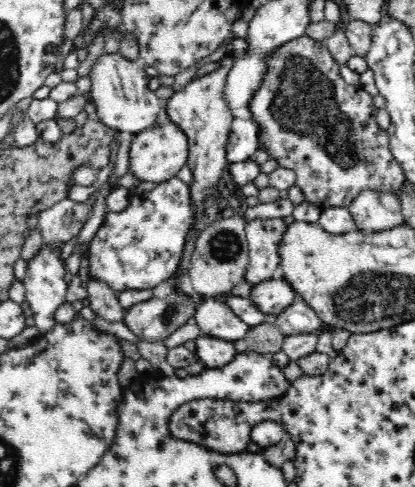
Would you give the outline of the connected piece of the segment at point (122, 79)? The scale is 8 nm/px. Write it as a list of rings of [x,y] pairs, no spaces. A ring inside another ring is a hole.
[[[118,52],[100,55],[89,73],[92,85],[90,105],[96,110],[100,121],[113,130],[129,131],[134,135],[155,127],[160,111],[165,109],[165,101],[158,99],[147,86],[150,75],[151,70],[145,63],[138,65],[136,61],[129,61]]]

